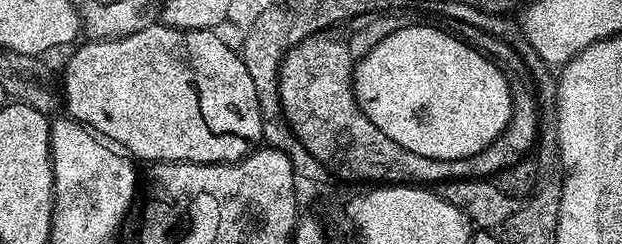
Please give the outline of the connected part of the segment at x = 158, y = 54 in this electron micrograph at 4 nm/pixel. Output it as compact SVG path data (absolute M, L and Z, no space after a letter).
M159 22L148 26L144 30L136 30L136 34L120 36L116 40L91 39L86 43L90 44L79 43L73 49L75 52L71 54L70 61L66 64L66 73L62 76L60 92L62 96L63 94L66 95L65 115L69 119L77 120L79 124L85 124L99 137L113 142L119 149L129 153L131 157L137 158L139 161L150 160L149 162L235 164L238 160L249 156L255 148L262 144L260 102L256 102L256 89L252 87L252 78L248 74L248 66L244 66L242 57L237 51L230 49L223 42L220 42L220 39L216 38L213 30L180 30L179 28L169 28L167 24Z

